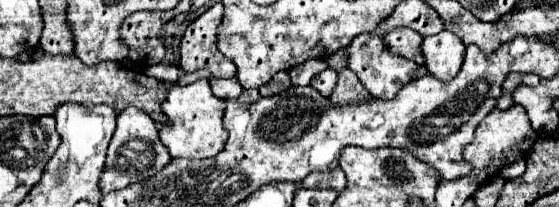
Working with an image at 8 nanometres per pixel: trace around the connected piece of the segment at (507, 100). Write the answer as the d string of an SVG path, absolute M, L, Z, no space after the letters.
M509 77L509 79L507 79L507 83L503 85L503 93L501 93L499 101L497 101L497 107L499 107L499 109L507 109L507 107L511 107L511 105L513 105L513 89L517 87L515 83L517 83L517 81L515 81L515 77L513 77L513 79Z

